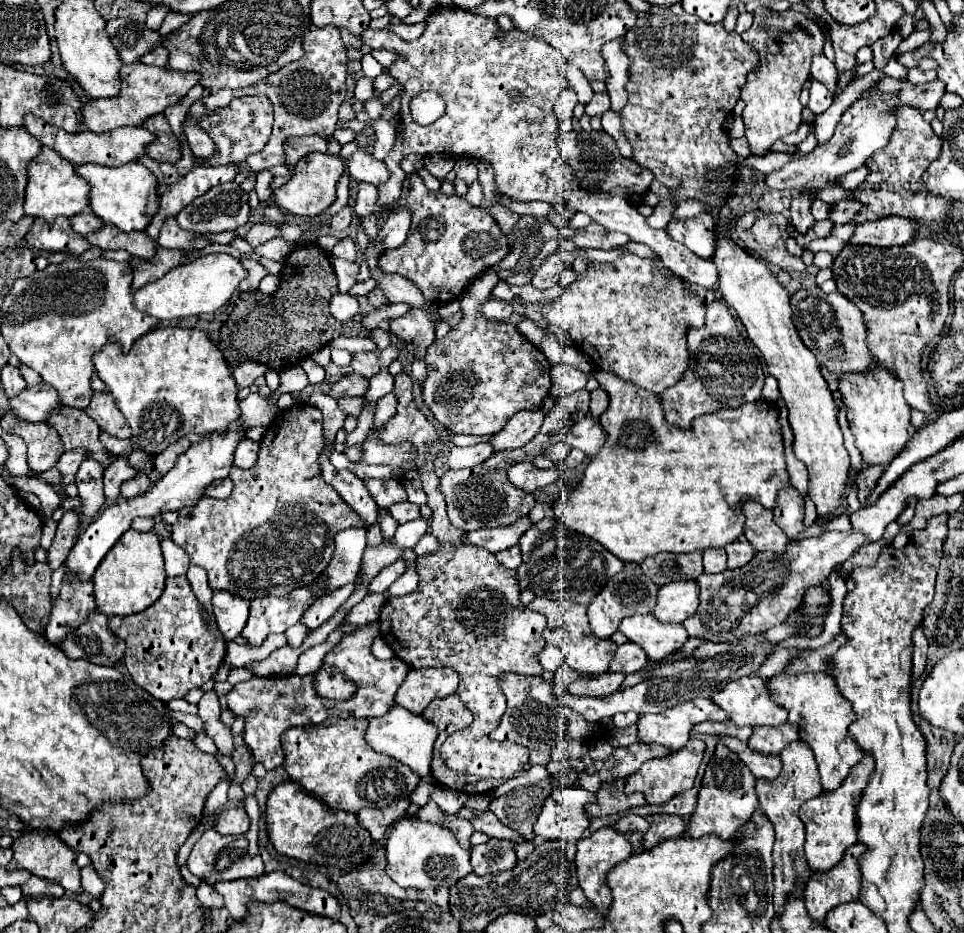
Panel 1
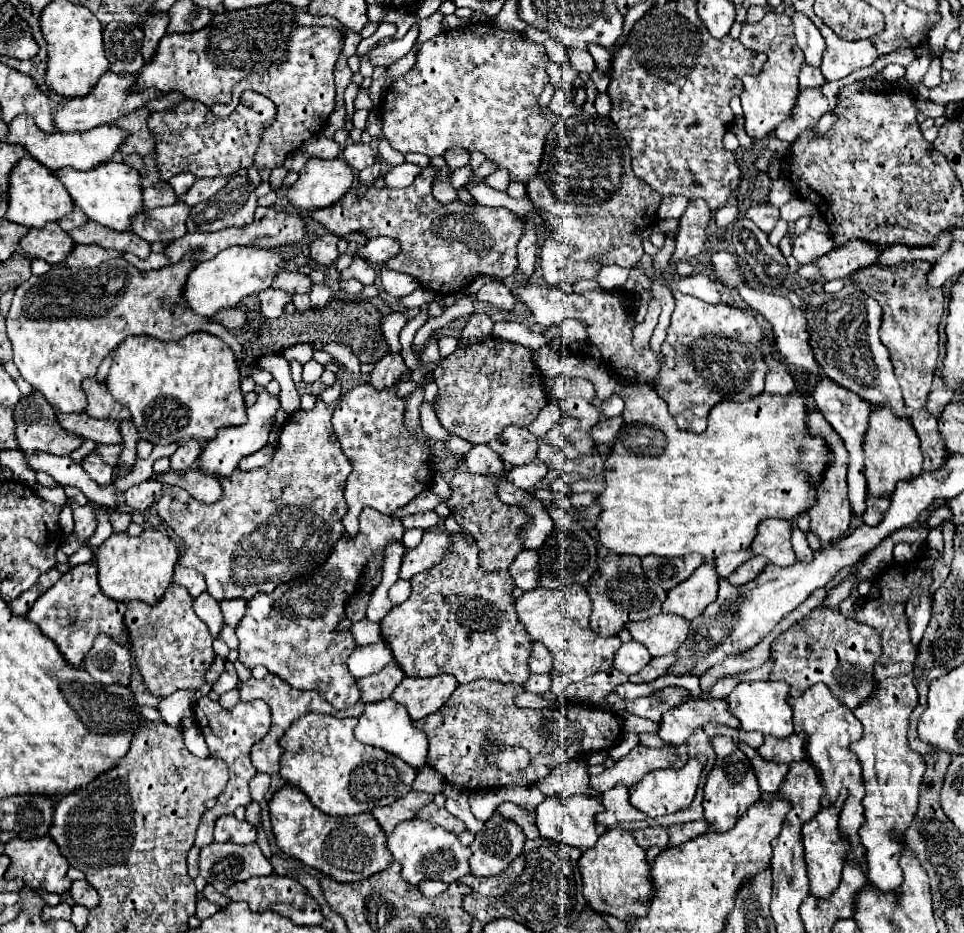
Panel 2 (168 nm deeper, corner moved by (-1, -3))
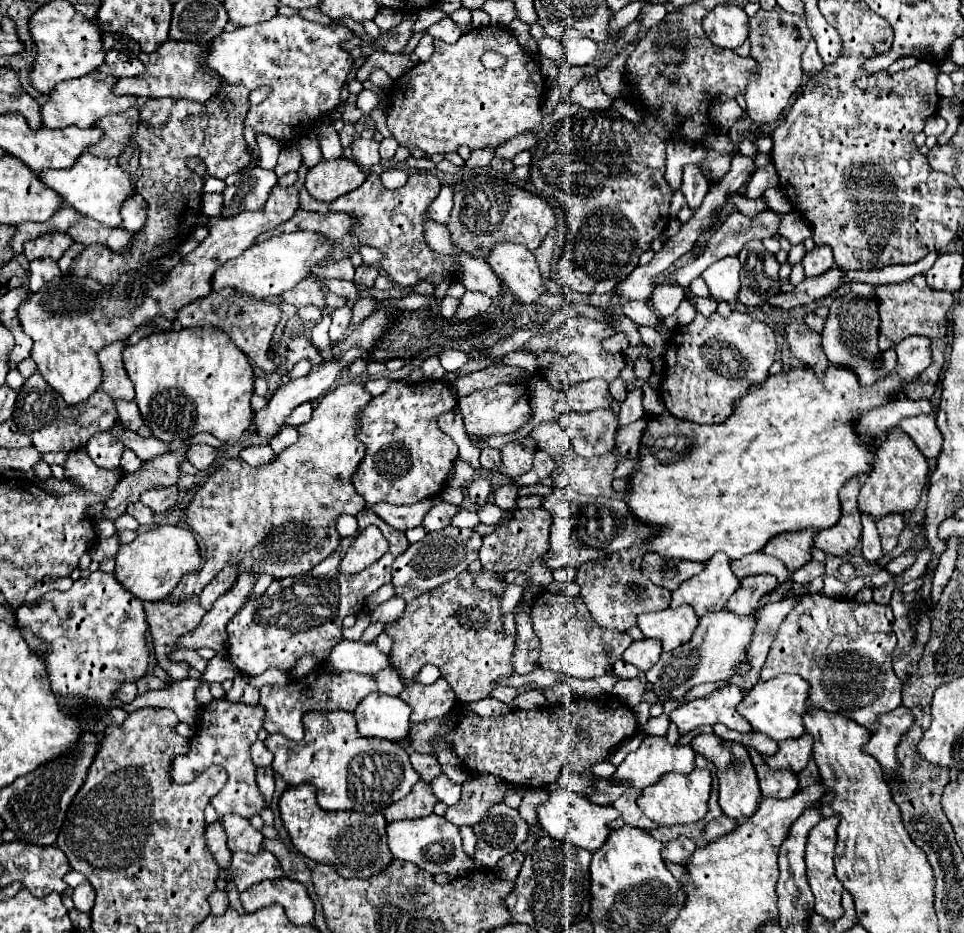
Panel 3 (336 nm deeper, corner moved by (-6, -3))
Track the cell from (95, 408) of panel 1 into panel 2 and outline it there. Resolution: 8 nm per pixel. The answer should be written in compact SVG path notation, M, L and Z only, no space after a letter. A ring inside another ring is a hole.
M88 379L82 385L86 397L88 397L88 409L86 413L94 419L108 419L108 421L130 421L130 413L126 413L128 409L122 407L120 403L116 403L110 393L106 393L106 385L98 383L96 379Z

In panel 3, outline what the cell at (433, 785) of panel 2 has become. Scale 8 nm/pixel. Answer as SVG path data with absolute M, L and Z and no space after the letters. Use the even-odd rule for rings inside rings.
M411 751L409 759L411 759L413 769L419 773L419 777L421 777L423 781L431 783L433 777L441 775L441 767L439 767L439 763L437 763L437 757L429 757L429 755L425 755L425 753L415 753L415 751Z

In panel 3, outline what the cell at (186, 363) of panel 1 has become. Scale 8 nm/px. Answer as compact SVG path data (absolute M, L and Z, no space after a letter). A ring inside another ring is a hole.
M191 327L181 331L153 333L137 345L123 351L123 361L129 379L137 391L137 405L145 425L161 441L183 441L197 433L213 433L221 441L235 441L253 423L251 395L253 395L253 367L247 357L233 345L227 333L215 327Z

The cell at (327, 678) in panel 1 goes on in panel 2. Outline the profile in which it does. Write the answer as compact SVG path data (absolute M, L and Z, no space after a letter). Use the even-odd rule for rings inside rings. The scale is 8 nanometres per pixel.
M364 509L360 513L360 533L354 539L342 537L342 541L338 541L332 555L320 569L316 569L306 577L278 585L278 589L274 589L270 595L258 595L248 601L246 615L236 627L236 637L240 641L238 661L248 669L254 669L256 665L264 665L270 673L286 679L296 689L318 691L326 701L330 701L330 705L334 705L334 709L354 707L360 701L360 687L358 687L358 679L350 677L350 671L346 669L346 657L350 657L350 653L356 649L356 643L350 631L336 633L336 623L344 619L344 605L356 593L358 589L356 581L360 579L370 555L382 553L386 543L390 541L400 541L402 533L404 527L398 519L376 513L374 509Z

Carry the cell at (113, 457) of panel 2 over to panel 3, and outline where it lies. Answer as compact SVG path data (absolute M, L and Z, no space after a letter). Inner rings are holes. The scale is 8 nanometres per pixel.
M127 449L127 451L123 453L123 457L121 457L121 465L123 465L123 469L125 469L127 473L133 473L133 471L139 471L143 463L141 463L141 459L139 459L133 451Z

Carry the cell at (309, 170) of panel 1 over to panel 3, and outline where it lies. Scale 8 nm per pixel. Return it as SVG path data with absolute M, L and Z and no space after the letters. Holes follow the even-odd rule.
M339 157L333 161L321 161L309 169L305 187L313 199L331 203L337 197L357 189L365 179L367 175L355 161Z

